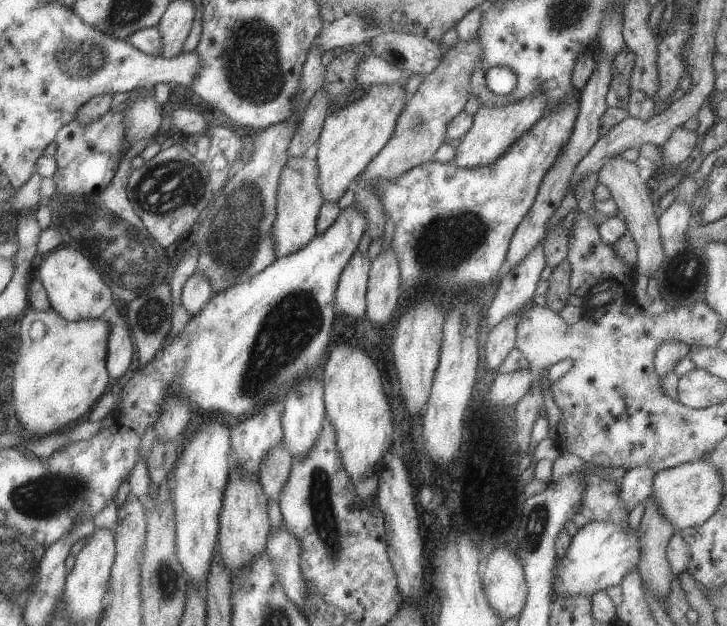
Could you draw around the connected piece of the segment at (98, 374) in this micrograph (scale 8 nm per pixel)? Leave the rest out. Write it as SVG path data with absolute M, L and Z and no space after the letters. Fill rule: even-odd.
M51 308L45 311L30 309L21 318L21 322L19 322L19 355L15 358L13 367L8 373L12 378L13 411L18 422L31 438L39 438L69 428L77 418L87 412L90 413L95 403L108 391L112 383L105 369L109 330L110 326L103 320L67 321ZM36 320L45 326L45 335L39 340L31 340L28 330Z

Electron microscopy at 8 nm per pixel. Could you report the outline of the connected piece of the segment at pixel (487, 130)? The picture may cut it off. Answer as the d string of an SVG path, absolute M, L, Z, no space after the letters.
M536 91L531 97L523 101L509 104L505 107L488 108L479 105L479 109L472 116L470 130L460 139L461 143L456 148L454 164L458 168L471 169L474 167L492 164L502 156L521 136L524 136L531 125L536 124L546 110L544 95Z

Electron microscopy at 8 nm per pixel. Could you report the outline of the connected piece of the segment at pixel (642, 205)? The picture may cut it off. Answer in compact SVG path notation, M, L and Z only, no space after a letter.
M619 156L607 160L597 174L598 183L603 184L609 190L610 198L617 205L616 214L624 220L627 231L632 235L636 247L636 263L634 266L636 275L653 278L663 256L657 222L658 212L654 211L653 202L649 198L650 183L645 184L641 180L639 168L635 166L633 161L623 161Z

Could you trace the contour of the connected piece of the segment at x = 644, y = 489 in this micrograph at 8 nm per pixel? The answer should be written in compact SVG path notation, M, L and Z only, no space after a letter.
M643 464L627 470L624 476L617 480L620 487L619 497L628 513L636 504L644 504L647 501L652 494L652 483L655 476L656 472L647 464Z

